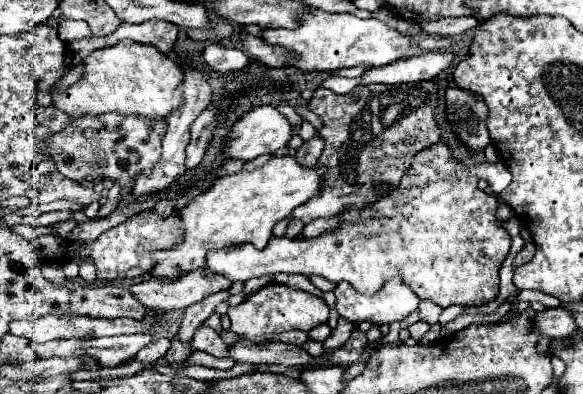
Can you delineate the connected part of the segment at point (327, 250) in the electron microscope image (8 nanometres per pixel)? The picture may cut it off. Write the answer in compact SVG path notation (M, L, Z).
M437 142L431 148L425 148L415 154L413 164L405 170L401 182L393 186L387 196L381 196L377 202L371 202L363 208L347 208L335 218L339 226L327 230L315 238L271 238L265 248L255 248L253 244L237 244L223 250L211 250L207 254L205 266L215 274L225 276L227 280L249 280L263 274L317 274L335 284L349 282L363 294L375 294L383 284L395 276L401 276L421 300L433 300L441 308L451 304L459 306L483 306L495 300L499 292L499 268L511 248L509 232L499 226L497 220L497 200L495 194L485 194L477 188L477 182L485 178L493 190L503 190L511 182L511 174L505 164L471 164L465 166L457 160L445 142Z

